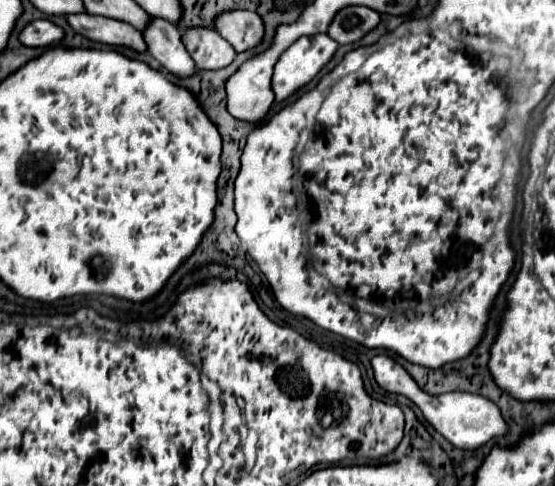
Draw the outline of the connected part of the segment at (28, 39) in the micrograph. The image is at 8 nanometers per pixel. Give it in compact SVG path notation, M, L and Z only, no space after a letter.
M33 20L19 34L19 40L25 46L51 46L57 44L61 38L63 30L49 20Z

